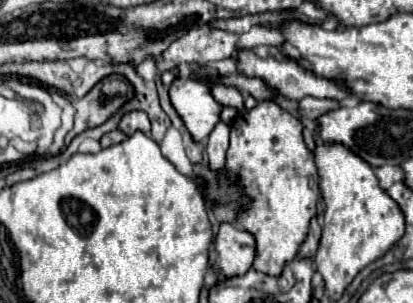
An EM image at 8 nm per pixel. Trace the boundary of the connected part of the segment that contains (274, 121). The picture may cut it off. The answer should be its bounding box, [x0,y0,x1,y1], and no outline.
[189,63,319,277]

